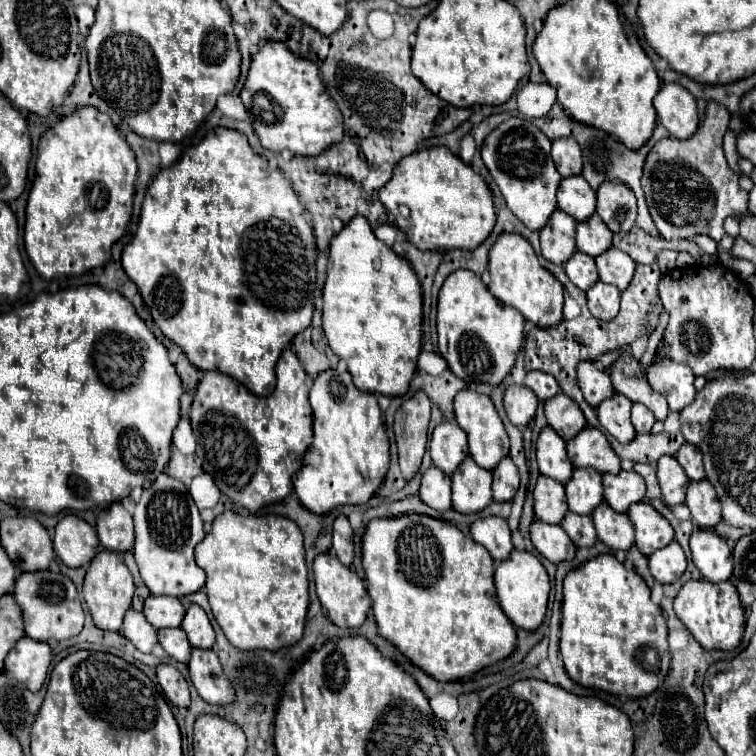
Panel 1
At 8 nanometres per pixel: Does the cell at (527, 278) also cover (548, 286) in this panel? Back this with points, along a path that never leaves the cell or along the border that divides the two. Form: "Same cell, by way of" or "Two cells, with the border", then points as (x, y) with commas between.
Same cell, by way of (544, 275)

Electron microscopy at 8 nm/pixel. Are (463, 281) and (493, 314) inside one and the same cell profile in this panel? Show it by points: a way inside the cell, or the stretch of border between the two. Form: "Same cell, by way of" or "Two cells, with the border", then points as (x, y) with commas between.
Same cell, by way of (479, 290)

